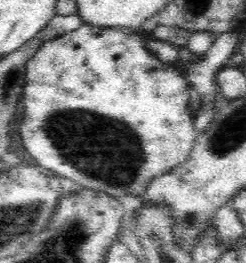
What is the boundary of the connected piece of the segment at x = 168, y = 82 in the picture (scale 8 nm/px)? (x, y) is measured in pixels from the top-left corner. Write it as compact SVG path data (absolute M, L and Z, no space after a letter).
M83 23L77 30L66 32L56 39L47 40L27 61L22 96L25 116L21 124L19 124L19 134L21 140L23 140L23 148L50 175L67 178L84 188L92 188L101 193L105 192L115 197L115 199L129 197L135 201L145 194L152 178L173 170L173 168L185 162L191 154L195 139L198 136L193 122L195 115L193 110L189 108L190 87L190 82L184 77L180 69L171 63L163 63L157 60L157 57L149 52L142 35L138 31L127 35L119 27L109 28Z

